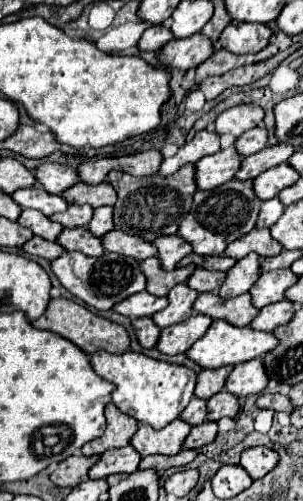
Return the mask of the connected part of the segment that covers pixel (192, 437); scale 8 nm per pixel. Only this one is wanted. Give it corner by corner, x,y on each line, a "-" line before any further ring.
203,422
191,428
191,434
185,440
185,448
201,448
213,442
217,436
217,422

